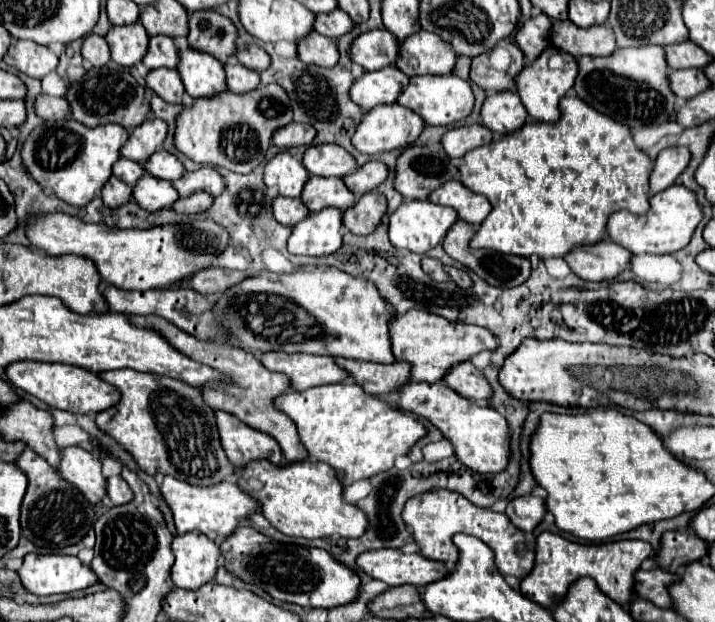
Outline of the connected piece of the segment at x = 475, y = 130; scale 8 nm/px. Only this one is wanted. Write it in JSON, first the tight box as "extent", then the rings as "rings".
{"extent":[441,125,493,159],"rings":[[[485,125],[455,127],[455,129],[449,129],[441,139],[443,149],[451,159],[461,159],[461,155],[469,153],[471,149],[487,145],[491,141],[493,141],[493,131],[487,129]]]}

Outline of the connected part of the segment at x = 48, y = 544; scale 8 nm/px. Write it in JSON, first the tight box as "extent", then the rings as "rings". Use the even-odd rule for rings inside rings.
{"extent":[15,449,93,551],"rings":[[[25,449],[15,465],[27,475],[29,487],[21,505],[21,529],[39,547],[57,551],[77,543],[93,525],[93,505],[87,503],[71,483],[63,481],[57,471],[35,451]]]}

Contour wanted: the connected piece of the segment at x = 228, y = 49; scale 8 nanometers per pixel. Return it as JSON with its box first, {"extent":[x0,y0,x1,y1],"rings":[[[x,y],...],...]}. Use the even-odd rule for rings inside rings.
{"extent":[189,11,239,65],"rings":[[[195,11],[189,17],[189,47],[209,53],[223,65],[237,55],[239,31],[235,23],[217,11]]]}

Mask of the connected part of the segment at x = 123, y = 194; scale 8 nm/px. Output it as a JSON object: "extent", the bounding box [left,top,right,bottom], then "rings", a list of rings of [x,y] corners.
{"extent":[101,177,133,209],"rings":[[[111,177],[109,183],[105,183],[101,197],[103,197],[103,203],[105,203],[107,207],[117,209],[117,207],[125,205],[125,203],[131,199],[131,195],[133,195],[133,187],[131,187],[131,185],[121,183],[121,181],[117,181],[115,177]]]}

